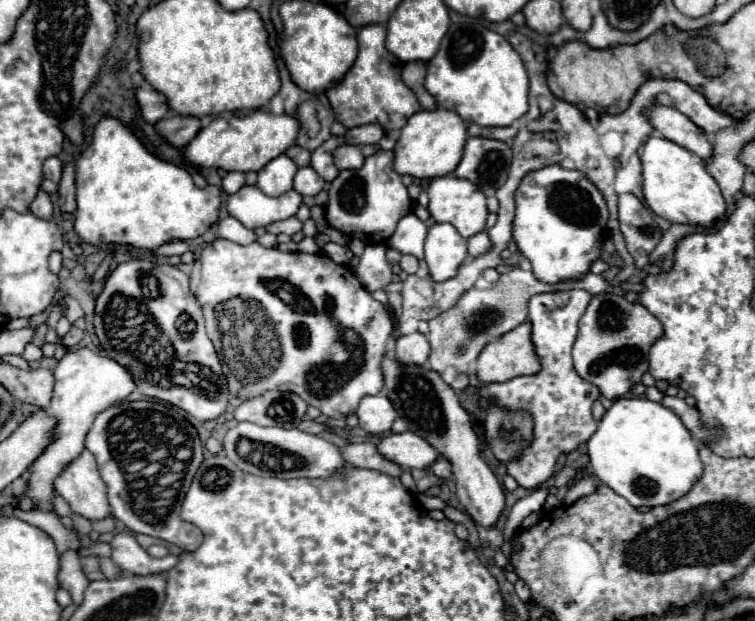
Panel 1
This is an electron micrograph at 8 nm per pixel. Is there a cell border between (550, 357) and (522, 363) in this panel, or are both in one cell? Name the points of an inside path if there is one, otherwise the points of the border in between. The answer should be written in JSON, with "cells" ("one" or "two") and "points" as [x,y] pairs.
{"cells":"two","points":[[486,386],[494,382],[504,383],[521,375],[534,375],[541,371],[542,363],[535,351],[532,340],[532,325],[528,320]]}

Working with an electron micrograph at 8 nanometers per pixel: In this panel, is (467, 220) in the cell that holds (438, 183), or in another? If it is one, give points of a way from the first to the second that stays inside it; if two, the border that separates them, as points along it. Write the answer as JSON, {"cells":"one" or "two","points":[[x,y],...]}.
{"cells":"one","points":[[457,202],[466,207]]}

